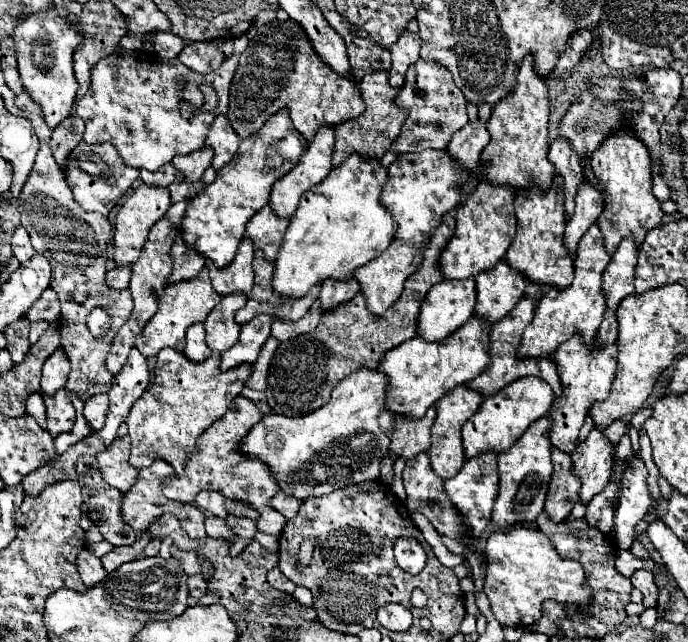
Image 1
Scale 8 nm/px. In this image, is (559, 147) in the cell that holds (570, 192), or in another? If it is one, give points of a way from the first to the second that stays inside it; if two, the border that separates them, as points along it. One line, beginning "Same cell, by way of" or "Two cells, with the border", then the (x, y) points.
Same cell, by way of (570, 184), (555, 155)

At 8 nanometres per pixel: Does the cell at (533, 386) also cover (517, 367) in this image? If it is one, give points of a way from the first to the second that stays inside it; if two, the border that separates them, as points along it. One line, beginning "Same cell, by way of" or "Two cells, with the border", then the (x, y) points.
Two cells, with the border (484, 398), (498, 393), (499, 389), (526, 376), (540, 377), (547, 381), (551, 385), (556, 398)

